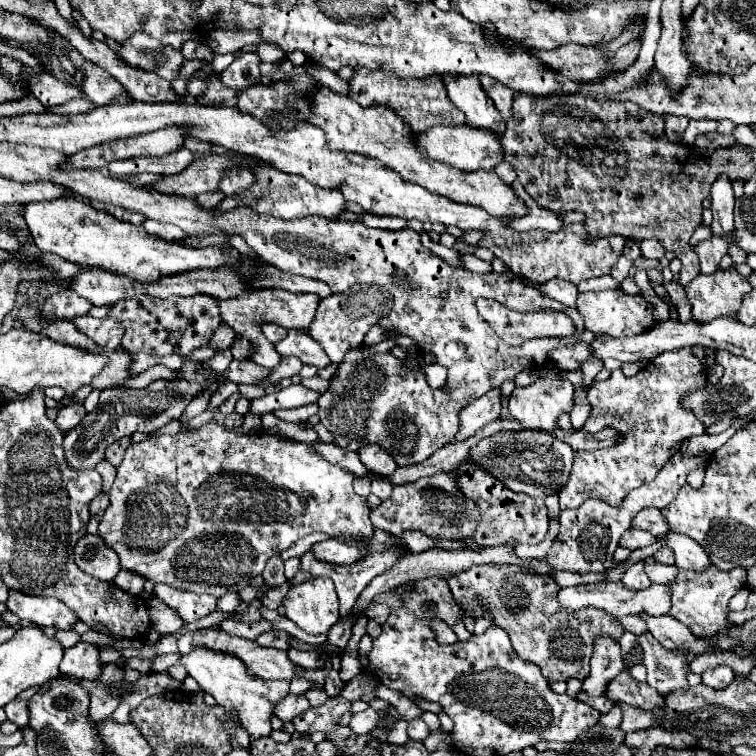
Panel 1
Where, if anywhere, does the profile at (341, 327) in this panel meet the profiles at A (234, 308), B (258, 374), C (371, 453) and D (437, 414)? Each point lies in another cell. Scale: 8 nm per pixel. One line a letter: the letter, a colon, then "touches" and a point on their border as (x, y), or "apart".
A: touches (315, 314)
B: apart
C: apart
D: touches (347, 351)

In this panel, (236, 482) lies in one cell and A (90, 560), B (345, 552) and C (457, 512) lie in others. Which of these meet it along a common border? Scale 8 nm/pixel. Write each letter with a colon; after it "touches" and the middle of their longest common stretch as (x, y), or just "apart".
A: touches (112, 549)
B: touches (348, 543)
C: touches (370, 519)

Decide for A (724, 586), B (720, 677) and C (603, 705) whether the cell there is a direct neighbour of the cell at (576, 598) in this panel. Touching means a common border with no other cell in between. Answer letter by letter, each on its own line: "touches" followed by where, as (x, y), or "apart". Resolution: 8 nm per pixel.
A: touches (671, 598)
B: apart
C: apart

